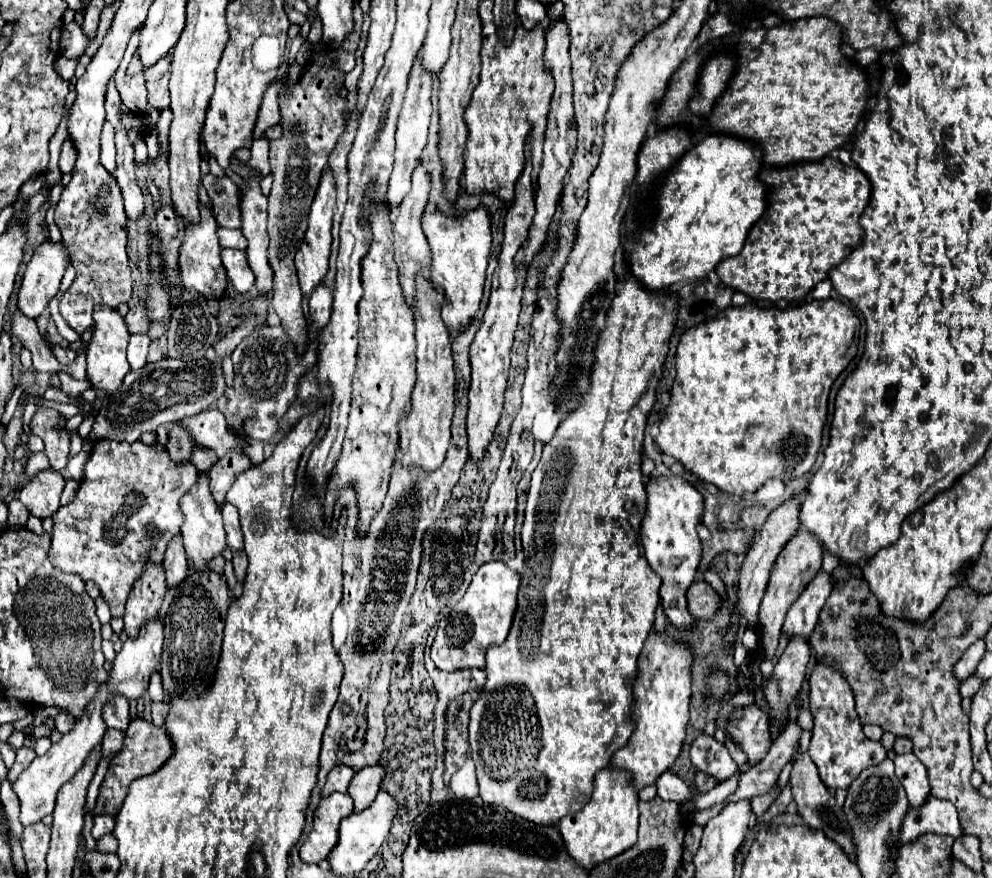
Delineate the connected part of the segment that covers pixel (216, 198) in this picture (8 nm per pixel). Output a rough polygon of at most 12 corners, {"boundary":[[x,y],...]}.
{"boundary":[[203,176],[223,228],[241,228],[239,198],[229,176]]}

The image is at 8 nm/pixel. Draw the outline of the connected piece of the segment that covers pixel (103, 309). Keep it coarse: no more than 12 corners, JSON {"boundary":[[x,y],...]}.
{"boundary":[[115,308],[93,310],[87,380],[115,392],[125,374],[129,330]]}

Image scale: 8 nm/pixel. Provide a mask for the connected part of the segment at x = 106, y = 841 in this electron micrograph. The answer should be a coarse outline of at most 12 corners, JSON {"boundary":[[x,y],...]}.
{"boundary":[[113,834],[101,836],[99,852],[117,852],[117,838]]}

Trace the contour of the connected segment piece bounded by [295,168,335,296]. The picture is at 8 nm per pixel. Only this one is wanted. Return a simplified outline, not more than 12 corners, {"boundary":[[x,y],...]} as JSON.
{"boundary":[[321,176],[295,266],[305,296],[329,270],[335,180]]}

